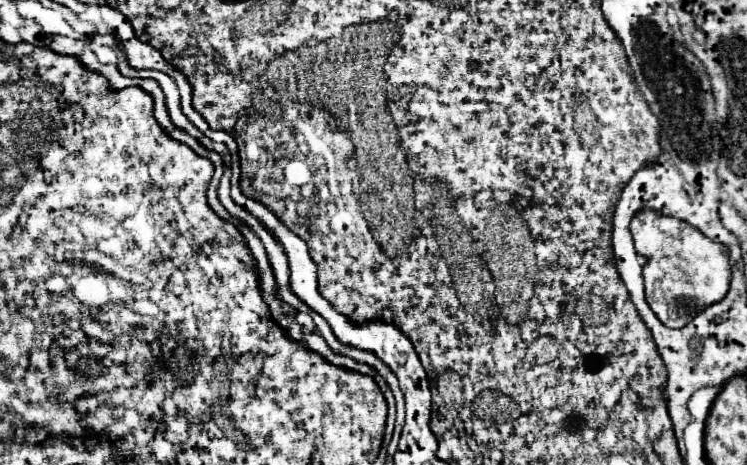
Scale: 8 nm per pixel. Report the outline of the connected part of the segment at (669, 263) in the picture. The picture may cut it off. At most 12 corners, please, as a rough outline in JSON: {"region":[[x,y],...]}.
{"region":[[657,211],[631,233],[647,303],[681,329],[727,295],[723,245]]}

